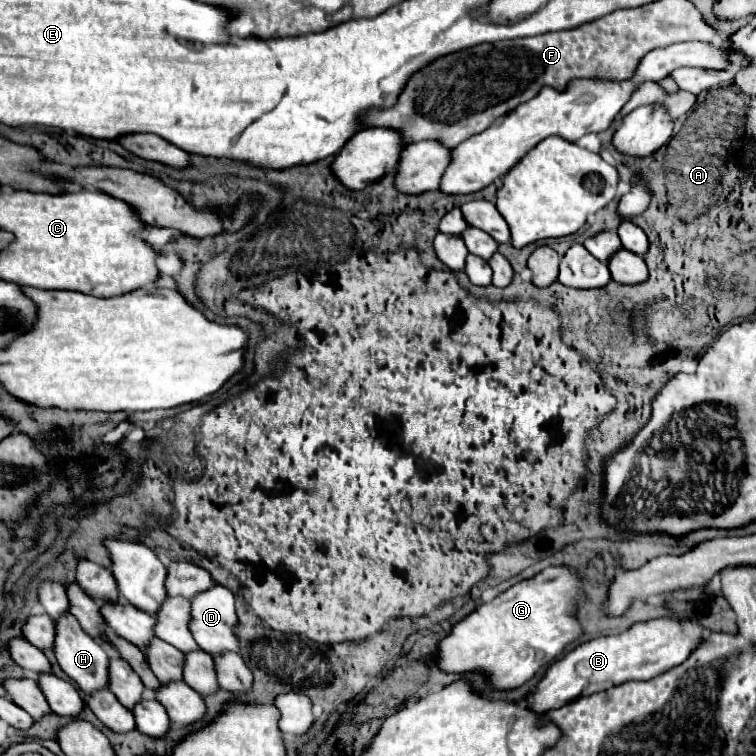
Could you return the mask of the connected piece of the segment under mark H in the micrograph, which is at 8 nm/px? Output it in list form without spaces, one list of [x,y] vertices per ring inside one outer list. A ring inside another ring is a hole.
[[[65,613],[63,617],[55,619],[55,657],[57,657],[59,667],[79,685],[79,689],[85,695],[97,689],[107,689],[109,657],[105,649],[93,637],[87,637],[87,633],[83,633],[79,621],[75,621],[71,613]]]

